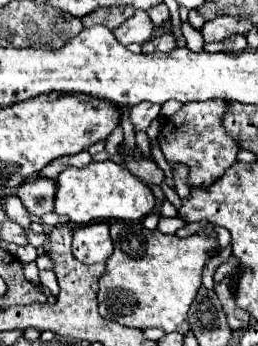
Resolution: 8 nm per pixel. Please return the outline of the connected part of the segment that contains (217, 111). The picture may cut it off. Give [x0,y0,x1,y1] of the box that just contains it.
[158,101,240,189]

